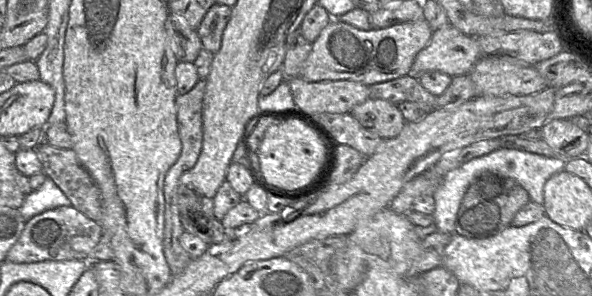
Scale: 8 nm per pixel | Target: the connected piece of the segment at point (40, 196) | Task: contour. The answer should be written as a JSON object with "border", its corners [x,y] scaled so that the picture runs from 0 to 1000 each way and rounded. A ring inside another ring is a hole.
{"border":[[[78,595],[76,615],[66,639],[42,662],[32,713],[47,747],[59,726],[103,696],[118,699],[122,686],[91,611]]]}

